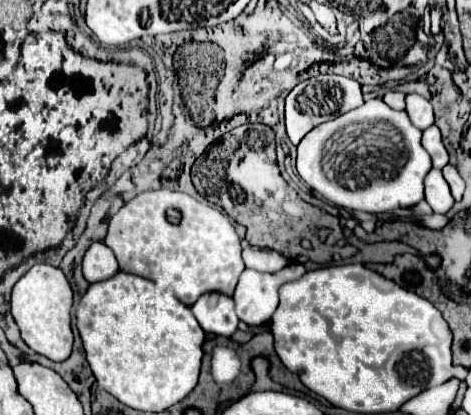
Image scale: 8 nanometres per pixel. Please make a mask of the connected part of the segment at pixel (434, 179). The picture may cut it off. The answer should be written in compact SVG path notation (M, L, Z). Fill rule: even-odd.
M432 168L426 176L426 202L432 206L434 212L442 212L446 214L452 206L454 206L454 196L450 192L448 182L442 176L442 170Z

